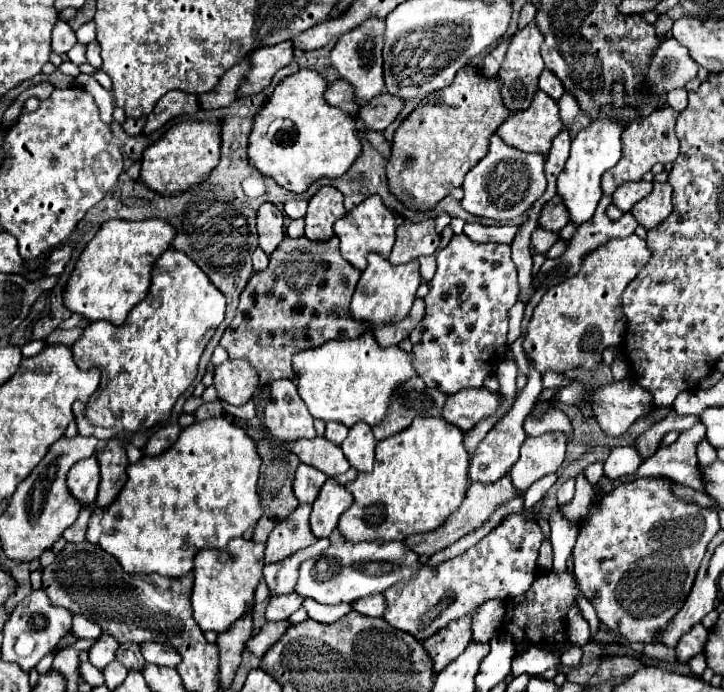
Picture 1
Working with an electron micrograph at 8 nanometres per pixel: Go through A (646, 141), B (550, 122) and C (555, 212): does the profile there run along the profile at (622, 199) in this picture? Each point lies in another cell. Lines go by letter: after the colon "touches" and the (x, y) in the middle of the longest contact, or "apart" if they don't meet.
A: touches (625, 182)
B: apart
C: apart

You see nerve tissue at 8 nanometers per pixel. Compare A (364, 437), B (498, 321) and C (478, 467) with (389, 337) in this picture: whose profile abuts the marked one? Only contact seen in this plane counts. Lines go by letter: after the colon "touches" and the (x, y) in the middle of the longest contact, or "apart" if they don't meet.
A: apart
B: touches (421, 319)
C: apart

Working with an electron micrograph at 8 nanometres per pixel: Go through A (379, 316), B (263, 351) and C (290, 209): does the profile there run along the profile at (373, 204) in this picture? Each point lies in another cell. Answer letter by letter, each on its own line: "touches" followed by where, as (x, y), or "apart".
A: touches (373, 252)
B: touches (343, 257)
C: apart

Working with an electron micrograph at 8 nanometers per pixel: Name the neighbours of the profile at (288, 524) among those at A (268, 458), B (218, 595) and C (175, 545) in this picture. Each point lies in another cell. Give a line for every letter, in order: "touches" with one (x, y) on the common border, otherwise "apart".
A: touches (281, 520)
B: touches (264, 553)
C: apart

